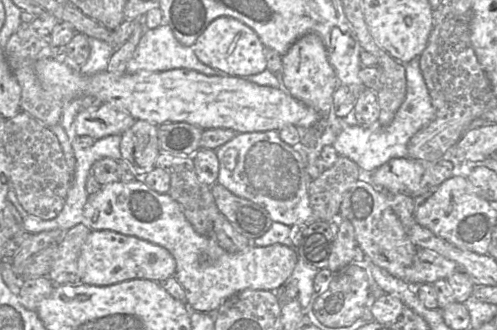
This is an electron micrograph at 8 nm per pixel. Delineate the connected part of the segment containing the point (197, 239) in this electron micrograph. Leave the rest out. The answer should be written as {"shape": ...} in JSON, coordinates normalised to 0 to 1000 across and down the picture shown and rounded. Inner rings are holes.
{"shape":[[[284,539],[207,561],[175,603],[167,655],[167,679],[183,697],[225,697],[336,755],[354,791],[350,839],[366,864],[384,942],[435,942],[465,897],[495,876],[555,882],[586,842],[602,788],[594,752],[565,739],[509,742],[481,767],[457,764],[398,709],[352,606],[304,573]]]}

